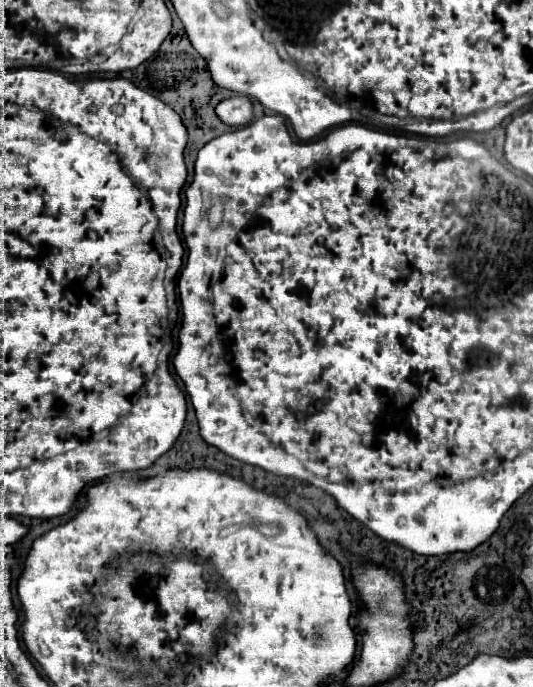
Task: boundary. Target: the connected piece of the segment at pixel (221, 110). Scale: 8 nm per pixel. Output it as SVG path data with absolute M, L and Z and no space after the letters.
M244 95L226 99L216 107L216 115L220 115L220 119L226 125L234 125L234 127L246 125L252 121L252 101Z

